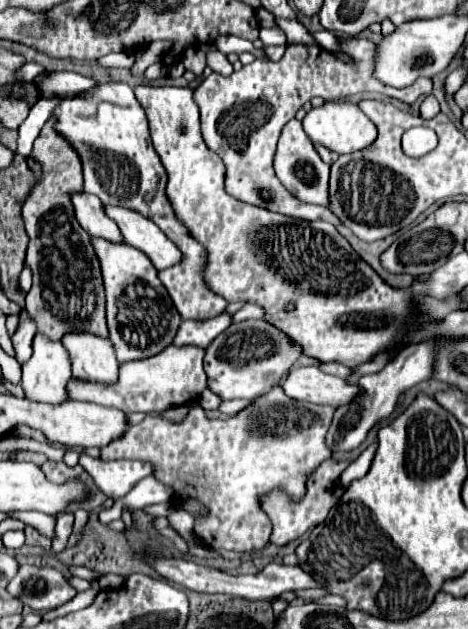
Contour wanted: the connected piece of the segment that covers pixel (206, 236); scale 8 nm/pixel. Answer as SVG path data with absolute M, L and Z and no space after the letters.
M136 85L134 93L148 115L154 149L168 173L166 197L174 209L174 215L182 219L182 225L186 225L190 237L194 237L206 249L208 263L204 265L202 277L210 291L218 293L228 303L246 301L260 305L266 311L266 321L270 325L282 329L282 333L298 343L302 355L320 363L334 361L346 367L356 367L364 361L370 361L404 335L408 335L410 343L418 343L438 327L436 323L428 331L424 329L418 333L408 333L406 323L412 319L412 291L392 289L388 283L384 283L374 269L356 255L356 251L332 223L308 223L302 219L292 219L230 197L224 191L224 163L206 147L200 133L200 113L194 101L194 87Z

